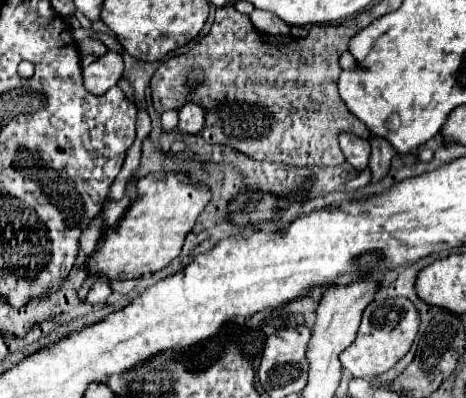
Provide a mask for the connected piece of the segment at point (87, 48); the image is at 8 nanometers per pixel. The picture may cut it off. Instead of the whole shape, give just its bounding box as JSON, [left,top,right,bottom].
[79,38,107,56]

